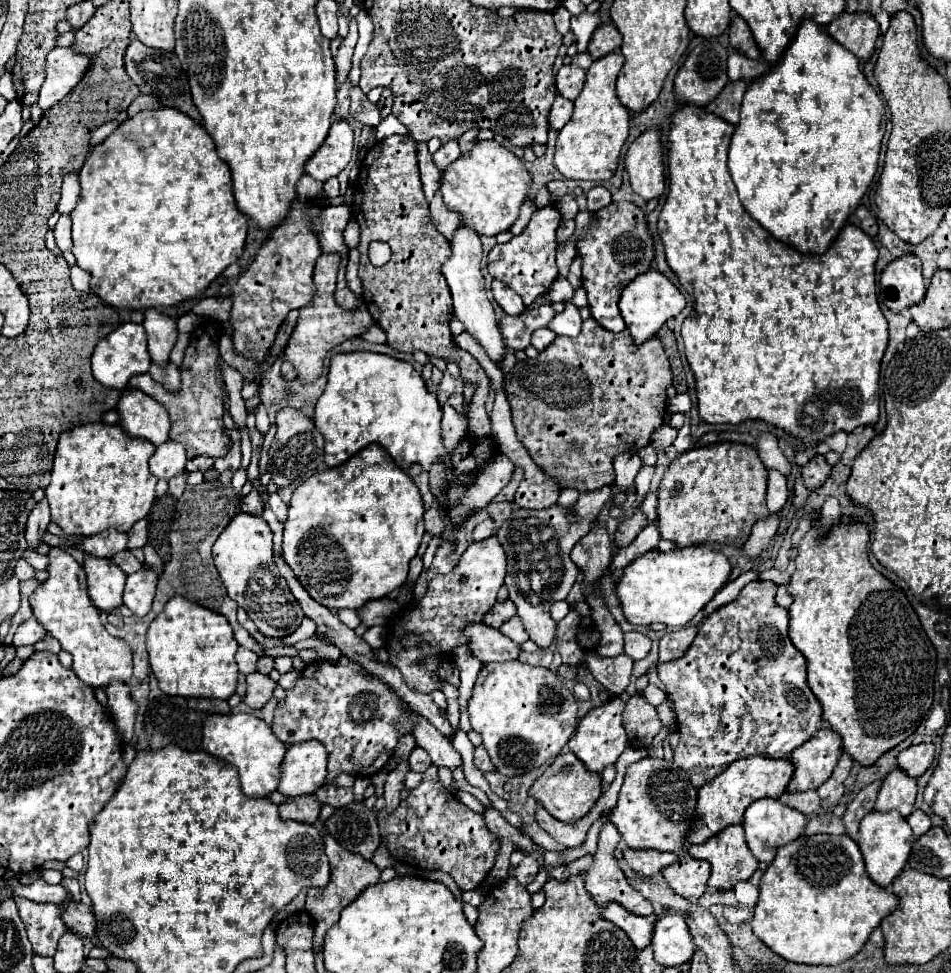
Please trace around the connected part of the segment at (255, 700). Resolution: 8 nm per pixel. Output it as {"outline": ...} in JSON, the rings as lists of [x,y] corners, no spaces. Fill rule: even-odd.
{"outline":[[[250,673],[246,675],[246,695],[244,695],[244,703],[252,709],[262,709],[268,699],[274,693],[276,683],[262,673]]]}

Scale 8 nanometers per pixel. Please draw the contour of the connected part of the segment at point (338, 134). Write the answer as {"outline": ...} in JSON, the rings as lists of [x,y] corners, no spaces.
{"outline":[[[334,121],[326,143],[316,151],[314,157],[306,161],[306,173],[316,181],[326,183],[330,177],[336,177],[350,161],[354,147],[354,133],[348,121]]]}

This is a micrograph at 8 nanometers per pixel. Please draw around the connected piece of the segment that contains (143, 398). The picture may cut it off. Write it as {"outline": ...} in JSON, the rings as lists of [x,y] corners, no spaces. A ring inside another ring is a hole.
{"outline":[[[132,389],[124,391],[118,401],[120,425],[132,437],[144,437],[154,445],[162,445],[170,439],[170,415],[150,395]]]}

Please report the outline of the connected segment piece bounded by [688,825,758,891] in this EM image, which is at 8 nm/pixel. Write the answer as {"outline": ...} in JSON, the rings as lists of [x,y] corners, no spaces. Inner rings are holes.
{"outline":[[[730,825],[702,845],[690,845],[688,853],[712,865],[708,885],[720,891],[746,881],[758,869],[758,861],[746,845],[742,825]]]}

